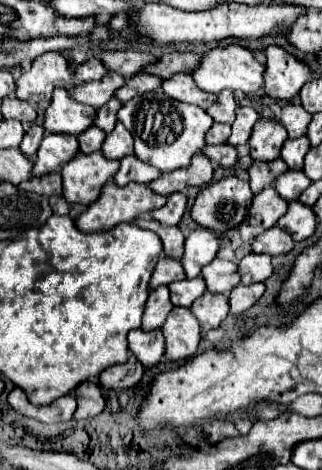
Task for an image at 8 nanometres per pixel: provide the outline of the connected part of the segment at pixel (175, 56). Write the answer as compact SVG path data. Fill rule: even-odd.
M166 52L154 66L146 66L146 72L158 78L170 78L176 72L190 72L198 62L200 54L194 52Z

